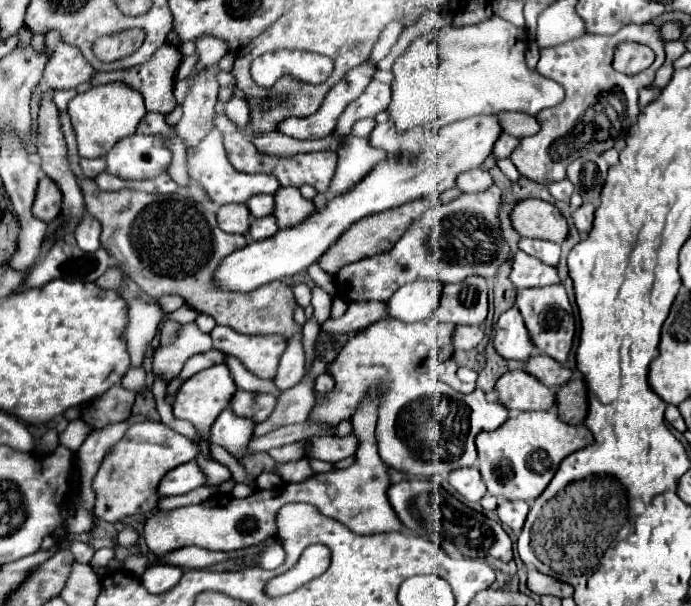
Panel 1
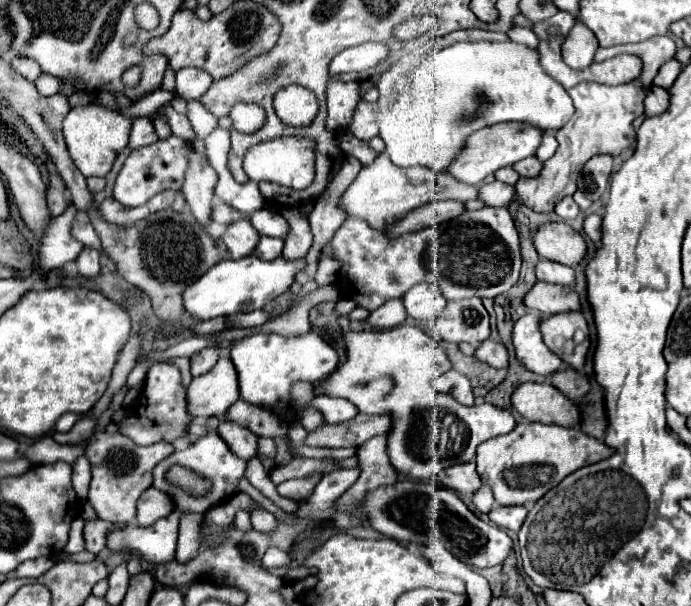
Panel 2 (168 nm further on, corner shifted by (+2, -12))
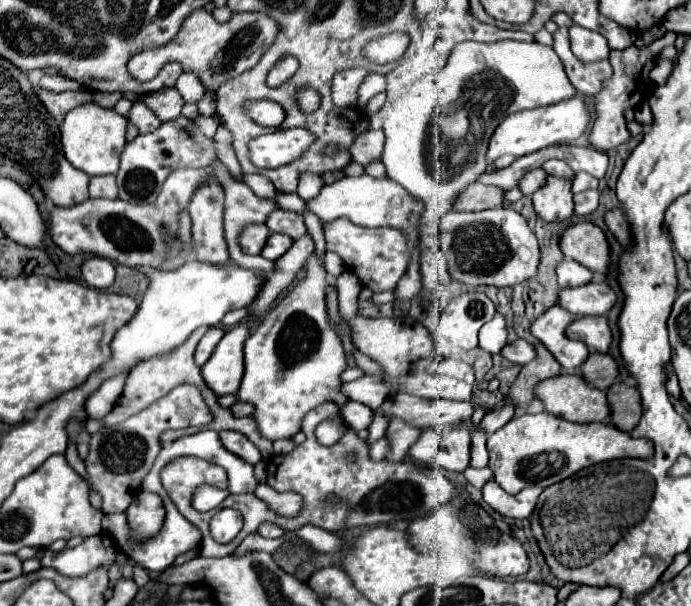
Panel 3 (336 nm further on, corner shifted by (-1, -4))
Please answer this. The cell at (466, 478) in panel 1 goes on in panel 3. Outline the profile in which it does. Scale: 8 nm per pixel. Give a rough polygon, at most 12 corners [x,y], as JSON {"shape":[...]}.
{"shape":[[445,434],[435,464],[465,472],[471,462],[471,434]]}

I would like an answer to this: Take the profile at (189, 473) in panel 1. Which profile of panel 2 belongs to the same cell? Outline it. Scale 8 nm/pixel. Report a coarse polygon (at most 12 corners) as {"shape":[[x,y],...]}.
{"shape":[[148,488],[138,500],[138,526],[172,512],[168,494]]}

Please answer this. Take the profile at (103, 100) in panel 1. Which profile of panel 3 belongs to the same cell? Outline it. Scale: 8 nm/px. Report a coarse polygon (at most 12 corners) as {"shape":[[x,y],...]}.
{"shape":[[93,102],[67,112],[65,158],[117,174],[127,118]]}

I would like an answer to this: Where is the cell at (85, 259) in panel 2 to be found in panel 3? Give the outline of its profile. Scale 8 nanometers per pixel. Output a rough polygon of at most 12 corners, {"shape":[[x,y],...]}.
{"shape":[[89,256],[81,272],[85,282],[107,288],[115,280],[109,258]]}

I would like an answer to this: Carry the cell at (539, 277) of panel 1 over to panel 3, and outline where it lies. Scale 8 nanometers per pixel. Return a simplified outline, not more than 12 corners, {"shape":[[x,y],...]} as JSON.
{"shape":[[605,282],[561,288],[573,316],[605,316],[617,296]]}

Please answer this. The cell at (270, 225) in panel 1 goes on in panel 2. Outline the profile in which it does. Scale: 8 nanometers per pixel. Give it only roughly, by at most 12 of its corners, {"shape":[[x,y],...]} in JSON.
{"shape":[[260,238],[256,256],[276,260],[282,254],[282,238]]}

